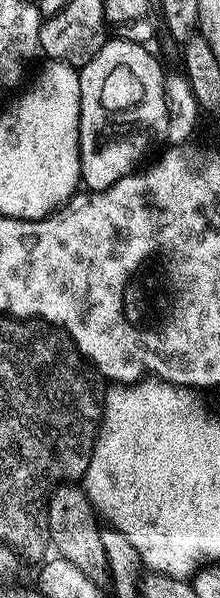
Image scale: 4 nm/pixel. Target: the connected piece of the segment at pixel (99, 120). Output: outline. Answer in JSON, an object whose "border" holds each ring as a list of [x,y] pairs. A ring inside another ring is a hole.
{"border":[[[112,37],[85,67],[79,68],[83,123],[80,129],[80,173],[83,186],[89,192],[105,191],[122,177],[133,174],[145,162],[144,154],[168,134],[168,98],[164,92],[166,71],[148,50],[145,44]]]}

